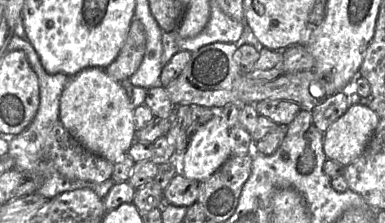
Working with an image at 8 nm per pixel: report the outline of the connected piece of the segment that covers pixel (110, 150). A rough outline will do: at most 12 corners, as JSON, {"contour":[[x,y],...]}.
{"contour":[[102,68],[71,77],[59,121],[91,153],[119,162],[134,108]]}

